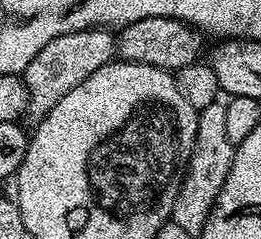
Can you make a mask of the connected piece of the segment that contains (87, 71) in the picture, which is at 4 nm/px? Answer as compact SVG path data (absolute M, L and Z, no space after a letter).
M106 29L64 33L48 41L48 45L44 45L44 49L40 49L36 57L32 57L32 61L24 72L30 102L28 119L31 119L31 124L38 124L54 108L56 101L60 101L60 97L72 93L72 89L76 89L76 85L80 85L84 77L92 77L96 69L100 69L105 63L115 58L116 39L109 33L111 34Z

